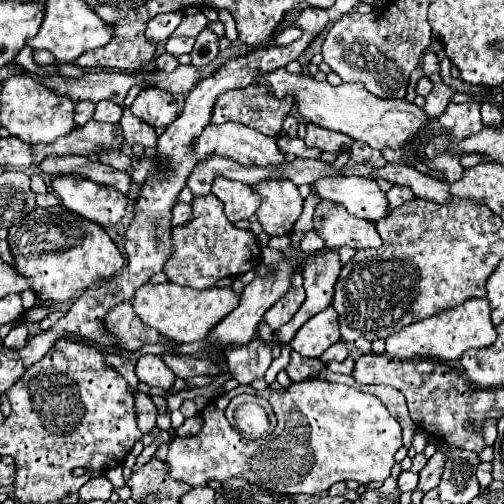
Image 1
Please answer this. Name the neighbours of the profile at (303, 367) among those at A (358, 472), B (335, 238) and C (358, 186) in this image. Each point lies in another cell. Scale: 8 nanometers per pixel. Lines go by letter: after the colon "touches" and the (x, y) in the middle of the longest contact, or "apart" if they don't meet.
A: touches (303, 379)
B: apart
C: apart

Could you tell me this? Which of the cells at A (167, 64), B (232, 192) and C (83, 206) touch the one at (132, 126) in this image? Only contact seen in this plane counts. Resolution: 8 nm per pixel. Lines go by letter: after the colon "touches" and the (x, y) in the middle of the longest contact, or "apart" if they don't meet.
A: apart
B: apart
C: apart

